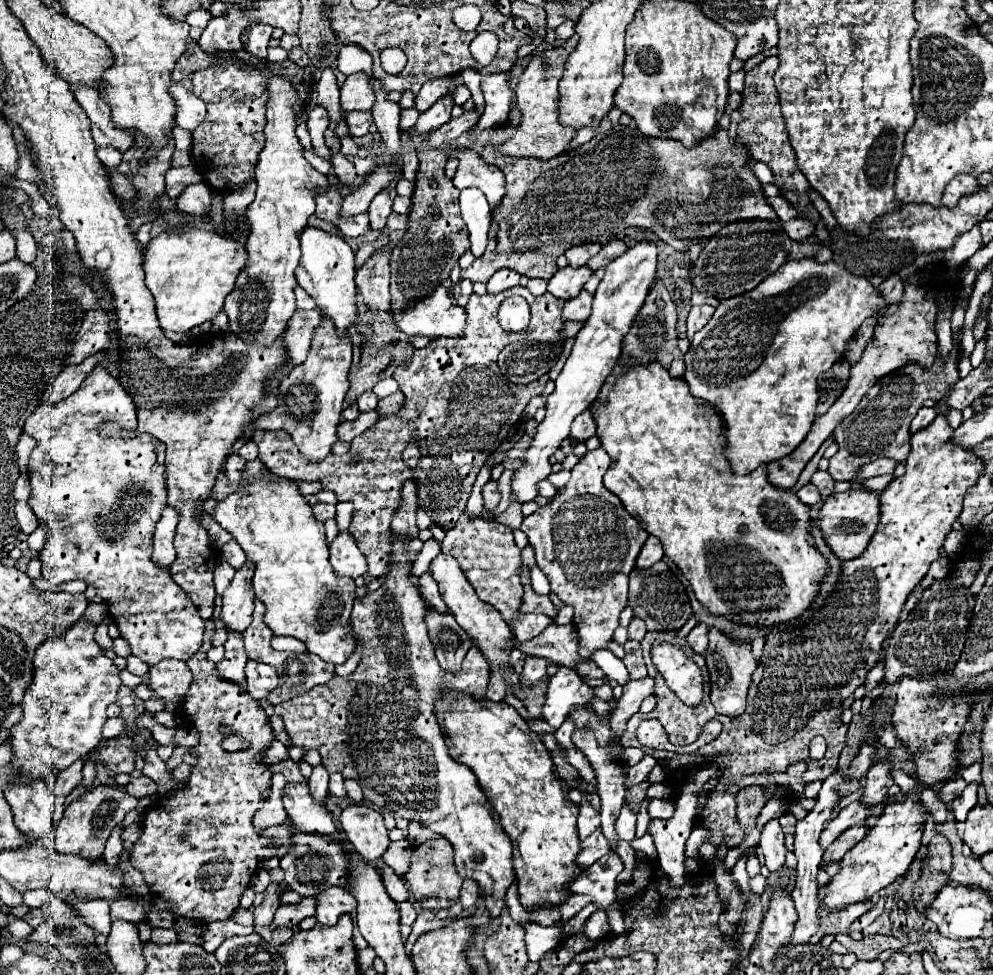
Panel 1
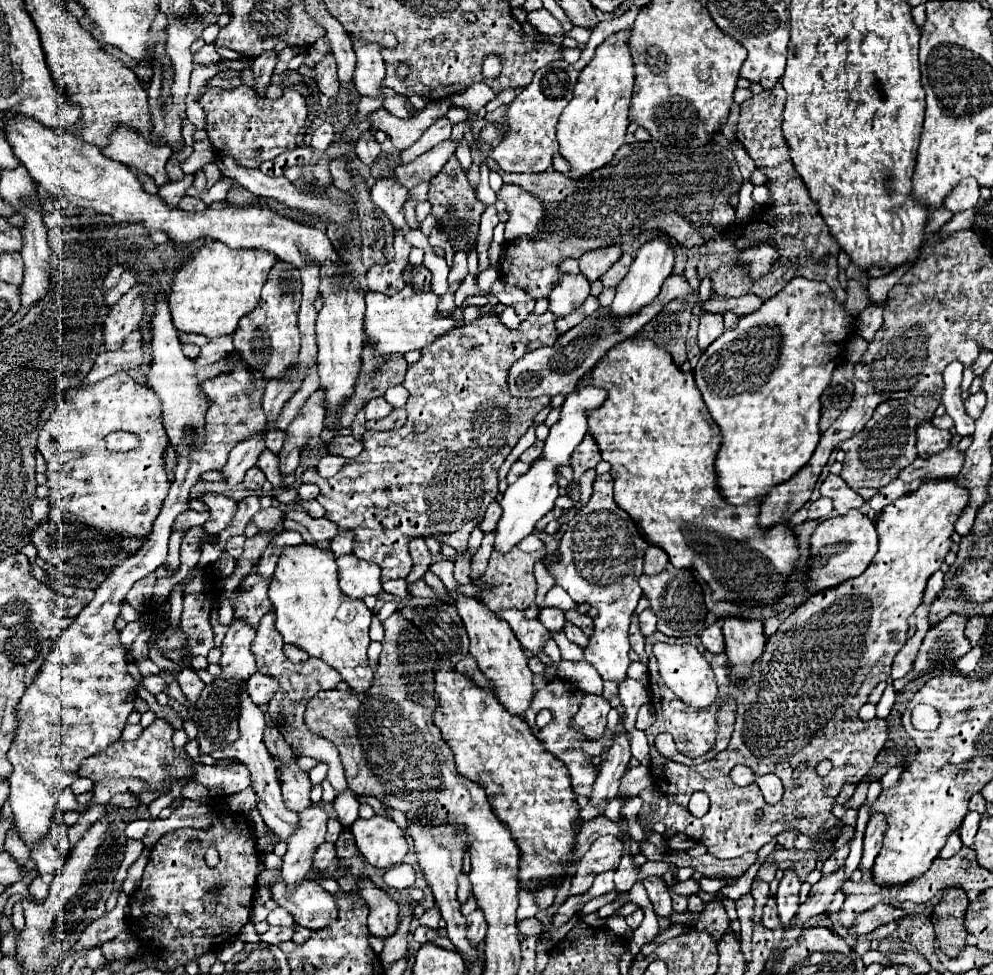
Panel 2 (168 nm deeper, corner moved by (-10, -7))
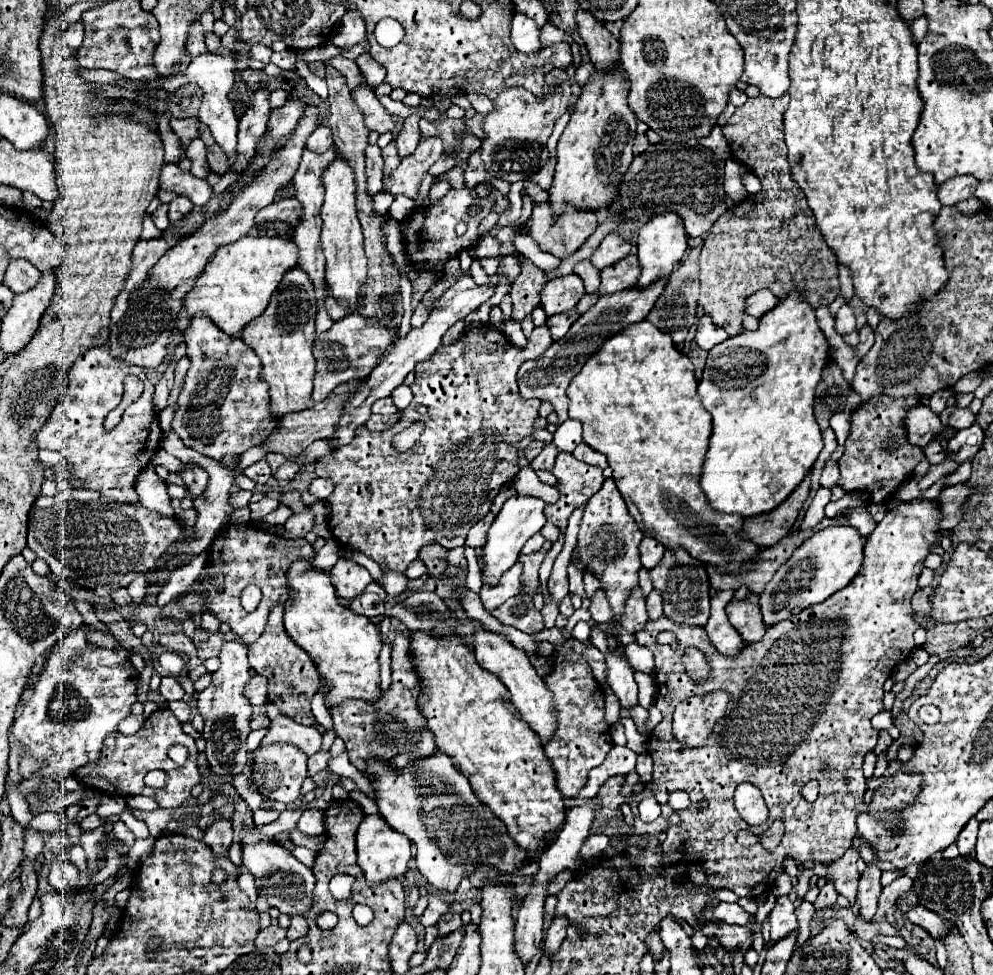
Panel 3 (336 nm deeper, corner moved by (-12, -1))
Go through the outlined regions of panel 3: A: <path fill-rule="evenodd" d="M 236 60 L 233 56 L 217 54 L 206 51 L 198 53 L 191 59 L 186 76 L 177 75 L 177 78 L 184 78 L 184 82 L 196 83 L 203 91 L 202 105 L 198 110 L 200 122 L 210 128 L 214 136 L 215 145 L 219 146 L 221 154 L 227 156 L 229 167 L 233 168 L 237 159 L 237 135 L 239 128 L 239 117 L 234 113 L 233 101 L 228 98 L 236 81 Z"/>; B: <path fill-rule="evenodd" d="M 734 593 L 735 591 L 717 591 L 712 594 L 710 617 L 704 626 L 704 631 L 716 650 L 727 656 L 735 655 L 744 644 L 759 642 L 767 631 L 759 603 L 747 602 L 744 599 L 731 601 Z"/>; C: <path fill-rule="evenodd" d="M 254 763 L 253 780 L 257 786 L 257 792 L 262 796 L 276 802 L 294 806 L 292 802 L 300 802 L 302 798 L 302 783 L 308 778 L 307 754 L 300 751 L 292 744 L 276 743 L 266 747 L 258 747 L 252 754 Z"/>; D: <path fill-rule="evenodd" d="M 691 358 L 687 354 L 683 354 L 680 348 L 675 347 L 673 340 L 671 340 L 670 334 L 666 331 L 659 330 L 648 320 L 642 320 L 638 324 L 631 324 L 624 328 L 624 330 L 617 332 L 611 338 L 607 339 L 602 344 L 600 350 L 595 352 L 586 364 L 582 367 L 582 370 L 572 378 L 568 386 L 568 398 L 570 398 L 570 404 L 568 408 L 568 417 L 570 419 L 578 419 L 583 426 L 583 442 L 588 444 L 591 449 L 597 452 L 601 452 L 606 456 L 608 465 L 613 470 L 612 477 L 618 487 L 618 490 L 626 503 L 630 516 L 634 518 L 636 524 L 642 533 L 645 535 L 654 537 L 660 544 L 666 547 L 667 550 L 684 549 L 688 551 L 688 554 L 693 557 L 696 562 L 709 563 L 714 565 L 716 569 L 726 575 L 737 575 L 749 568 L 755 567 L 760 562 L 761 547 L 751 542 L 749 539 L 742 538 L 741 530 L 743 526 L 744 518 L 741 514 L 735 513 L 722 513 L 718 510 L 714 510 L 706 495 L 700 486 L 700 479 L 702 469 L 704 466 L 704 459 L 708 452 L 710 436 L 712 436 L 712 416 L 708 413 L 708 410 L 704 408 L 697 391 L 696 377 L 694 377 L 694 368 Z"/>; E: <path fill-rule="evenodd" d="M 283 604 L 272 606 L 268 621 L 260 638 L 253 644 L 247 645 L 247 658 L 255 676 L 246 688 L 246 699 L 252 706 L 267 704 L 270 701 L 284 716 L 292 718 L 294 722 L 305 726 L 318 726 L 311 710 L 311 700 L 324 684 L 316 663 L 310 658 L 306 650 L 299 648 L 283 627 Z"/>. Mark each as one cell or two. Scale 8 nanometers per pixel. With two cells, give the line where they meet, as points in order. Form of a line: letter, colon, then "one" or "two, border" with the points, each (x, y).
A: one
B: two, border (730, 600), (725, 605), (725, 614), (727, 620), (737, 631), (744, 643)
C: one
D: one
E: two, border (255, 673), (260, 673), (267, 680), (266, 696), (268, 700)

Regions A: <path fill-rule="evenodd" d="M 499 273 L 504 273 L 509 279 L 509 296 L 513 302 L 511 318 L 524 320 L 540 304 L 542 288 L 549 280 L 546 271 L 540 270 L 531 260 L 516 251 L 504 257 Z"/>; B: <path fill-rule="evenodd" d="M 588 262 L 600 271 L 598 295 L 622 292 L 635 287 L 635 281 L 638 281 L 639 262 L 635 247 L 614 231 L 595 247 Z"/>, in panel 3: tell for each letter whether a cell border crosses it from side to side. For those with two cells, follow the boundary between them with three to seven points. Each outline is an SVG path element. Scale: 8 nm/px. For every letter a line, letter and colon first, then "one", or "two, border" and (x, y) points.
A: two, border (513, 255), (518, 264), (518, 272), (510, 284)
B: two, border (634, 250), (617, 261), (600, 271)

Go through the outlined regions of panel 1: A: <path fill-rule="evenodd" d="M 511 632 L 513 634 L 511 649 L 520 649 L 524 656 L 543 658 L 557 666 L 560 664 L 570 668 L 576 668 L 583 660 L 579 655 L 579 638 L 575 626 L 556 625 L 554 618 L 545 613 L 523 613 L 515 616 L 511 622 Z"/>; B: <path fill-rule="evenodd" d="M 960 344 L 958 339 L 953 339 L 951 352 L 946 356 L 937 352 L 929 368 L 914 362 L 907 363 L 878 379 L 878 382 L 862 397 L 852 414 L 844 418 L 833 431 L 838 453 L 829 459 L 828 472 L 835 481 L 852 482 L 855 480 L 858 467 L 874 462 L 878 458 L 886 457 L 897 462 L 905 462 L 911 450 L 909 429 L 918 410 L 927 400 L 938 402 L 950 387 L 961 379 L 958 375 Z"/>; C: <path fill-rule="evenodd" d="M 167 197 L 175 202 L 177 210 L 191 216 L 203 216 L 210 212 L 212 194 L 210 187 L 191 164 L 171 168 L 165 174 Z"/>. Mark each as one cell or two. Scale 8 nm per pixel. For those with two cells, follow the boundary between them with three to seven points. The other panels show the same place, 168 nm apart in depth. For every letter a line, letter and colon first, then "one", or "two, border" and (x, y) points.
A: two, border (554, 622), (551, 622), (535, 636), (524, 641), (513, 638)
B: one
C: two, border (202, 183), (195, 182), (190, 184), (174, 201)

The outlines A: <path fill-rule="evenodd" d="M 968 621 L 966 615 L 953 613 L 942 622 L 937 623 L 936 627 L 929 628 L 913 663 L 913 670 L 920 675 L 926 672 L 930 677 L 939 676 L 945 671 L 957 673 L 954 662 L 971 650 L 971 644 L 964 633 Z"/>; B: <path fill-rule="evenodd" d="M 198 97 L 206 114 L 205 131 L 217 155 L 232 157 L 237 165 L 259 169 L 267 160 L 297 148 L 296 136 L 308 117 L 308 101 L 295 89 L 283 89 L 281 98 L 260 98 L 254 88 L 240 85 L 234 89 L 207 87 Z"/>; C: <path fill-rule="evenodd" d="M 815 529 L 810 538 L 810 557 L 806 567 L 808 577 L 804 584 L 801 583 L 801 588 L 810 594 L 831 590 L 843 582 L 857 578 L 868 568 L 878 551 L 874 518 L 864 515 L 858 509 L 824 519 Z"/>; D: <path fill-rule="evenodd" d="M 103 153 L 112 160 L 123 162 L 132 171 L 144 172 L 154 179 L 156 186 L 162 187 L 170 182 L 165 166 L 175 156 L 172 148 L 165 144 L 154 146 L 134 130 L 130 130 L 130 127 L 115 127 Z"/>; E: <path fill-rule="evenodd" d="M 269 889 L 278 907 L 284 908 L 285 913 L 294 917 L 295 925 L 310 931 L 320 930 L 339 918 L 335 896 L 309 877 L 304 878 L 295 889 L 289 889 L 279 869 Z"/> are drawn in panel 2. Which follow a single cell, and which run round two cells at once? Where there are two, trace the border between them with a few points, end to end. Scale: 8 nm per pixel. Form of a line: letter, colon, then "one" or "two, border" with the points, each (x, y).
A: one
B: one
C: one
D: one
E: one

